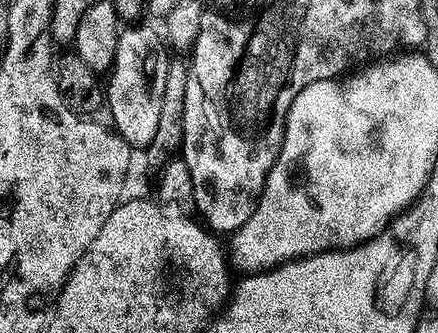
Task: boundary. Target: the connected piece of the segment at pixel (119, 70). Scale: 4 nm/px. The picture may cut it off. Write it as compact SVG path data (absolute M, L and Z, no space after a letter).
M129 25L117 37L115 61L107 78L107 111L113 114L112 126L118 135L129 144L130 148L143 149L155 137L155 128L159 125L159 109L163 105L163 89L167 82L167 69L171 58L170 48L160 34L157 35L149 27Z

